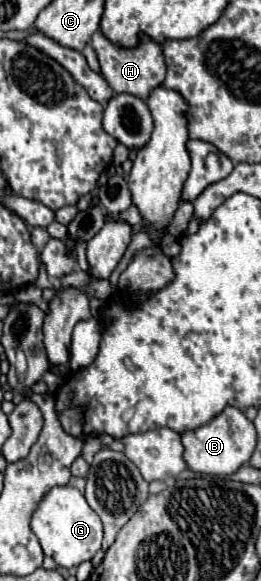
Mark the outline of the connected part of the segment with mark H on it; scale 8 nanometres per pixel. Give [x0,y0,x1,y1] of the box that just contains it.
[91,29,165,99]

